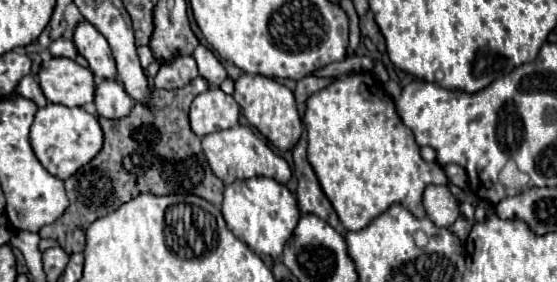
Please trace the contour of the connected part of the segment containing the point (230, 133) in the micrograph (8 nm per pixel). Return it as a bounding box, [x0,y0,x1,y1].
[203,125,291,185]

